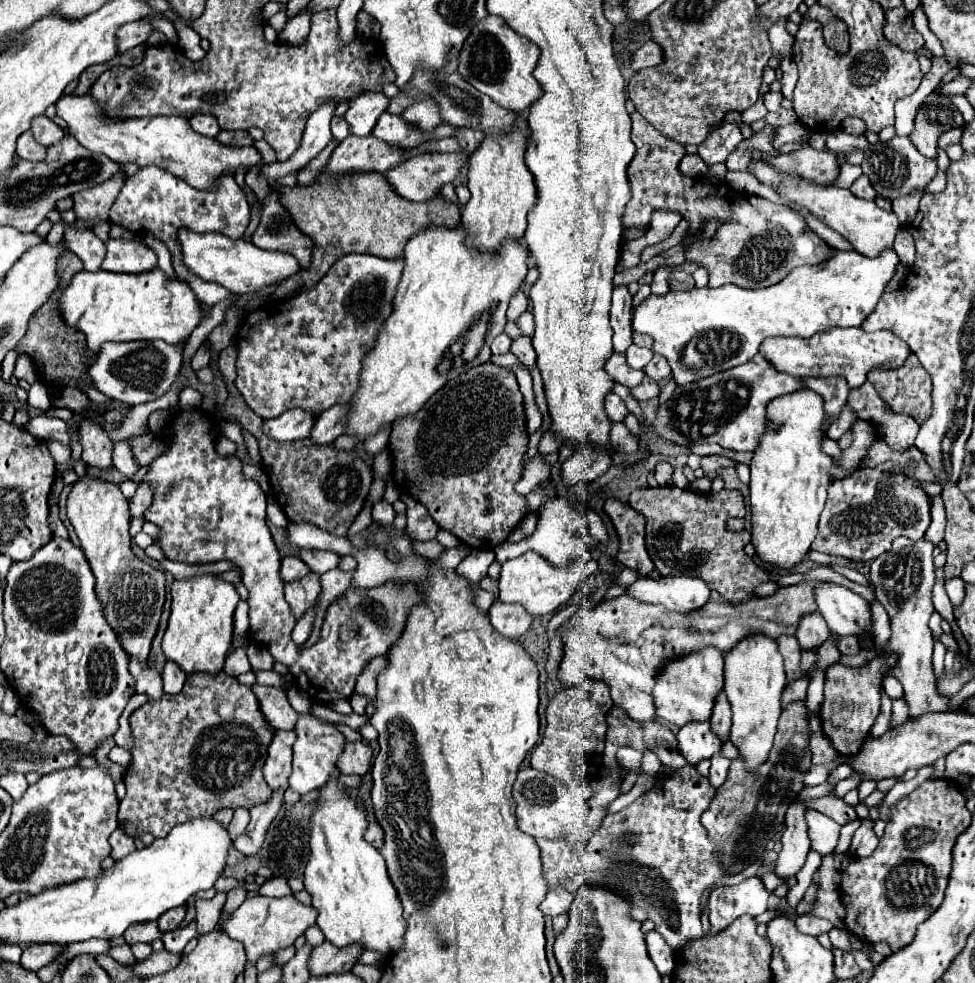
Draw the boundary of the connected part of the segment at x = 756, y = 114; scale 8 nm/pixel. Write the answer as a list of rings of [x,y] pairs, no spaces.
[[[760,95],[754,105],[741,113],[742,121],[750,126],[753,122],[764,118],[767,113],[768,111],[763,104],[763,96]]]

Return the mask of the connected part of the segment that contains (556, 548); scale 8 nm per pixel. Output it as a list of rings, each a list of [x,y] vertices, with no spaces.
[[[554,497],[550,501],[546,501],[540,509],[538,509],[538,525],[536,531],[530,539],[522,539],[518,543],[510,543],[504,541],[502,545],[498,545],[494,549],[496,559],[500,563],[514,559],[518,555],[522,555],[524,551],[538,551],[542,557],[546,557],[550,563],[554,565],[568,565],[572,563],[572,559],[576,559],[580,553],[584,551],[594,551],[594,547],[598,545],[598,541],[594,541],[588,533],[586,527],[586,519],[582,517],[582,513],[578,511],[578,507],[570,507],[570,499],[568,497]]]

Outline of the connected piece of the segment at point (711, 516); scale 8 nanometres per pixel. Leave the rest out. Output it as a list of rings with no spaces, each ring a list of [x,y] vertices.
[[[656,487],[656,489],[640,489],[630,495],[630,507],[640,511],[646,517],[646,547],[648,555],[654,561],[660,575],[688,575],[688,577],[700,577],[706,581],[706,585],[714,591],[718,591],[726,601],[730,603],[742,603],[750,597],[754,597],[754,589],[762,583],[770,581],[770,571],[758,565],[750,555],[744,553],[744,545],[750,541],[744,533],[730,533],[724,527],[724,521],[728,517],[744,517],[746,505],[740,491],[722,489],[720,493],[698,493],[690,489],[678,489],[678,487]]]

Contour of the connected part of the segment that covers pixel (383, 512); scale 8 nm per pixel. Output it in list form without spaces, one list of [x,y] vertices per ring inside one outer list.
[[[378,501],[378,503],[374,503],[374,511],[372,511],[372,517],[374,517],[374,521],[376,523],[392,523],[394,521],[394,509],[392,509],[392,505],[388,503],[388,501]]]

